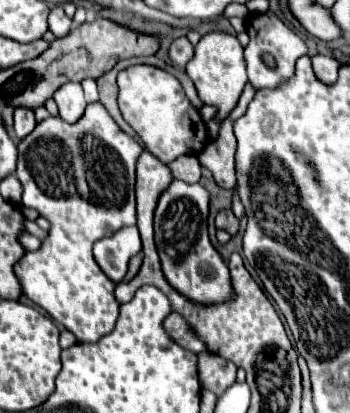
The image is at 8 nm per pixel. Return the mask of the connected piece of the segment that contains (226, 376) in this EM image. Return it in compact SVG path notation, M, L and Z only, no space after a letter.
M208 351L198 353L198 381L202 389L220 397L236 381L236 365L222 357L214 357Z

